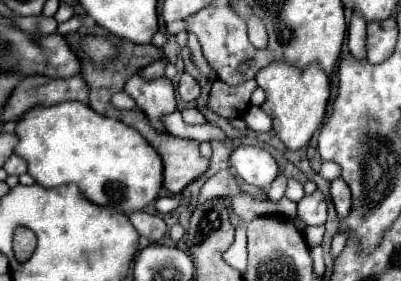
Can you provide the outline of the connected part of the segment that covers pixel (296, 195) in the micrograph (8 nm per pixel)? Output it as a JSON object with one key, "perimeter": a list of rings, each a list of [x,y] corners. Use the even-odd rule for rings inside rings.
{"perimeter":[[[289,178],[287,180],[287,188],[285,196],[288,199],[298,203],[304,197],[304,195],[305,192],[303,185],[297,180],[294,180],[294,178]]]}

